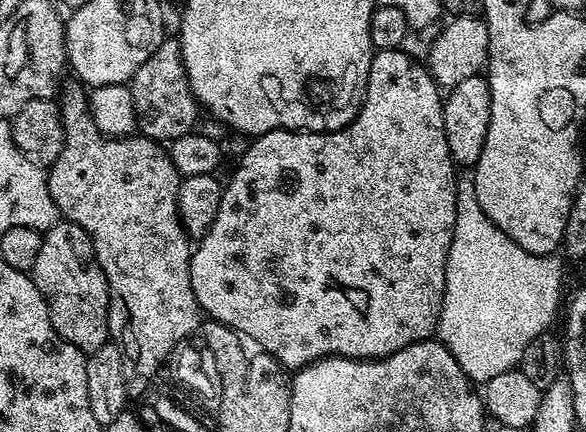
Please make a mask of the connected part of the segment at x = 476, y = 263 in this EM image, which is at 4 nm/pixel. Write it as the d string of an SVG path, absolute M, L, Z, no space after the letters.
M461 170L457 174L457 209L455 210L455 230L451 238L451 250L447 254L447 266L445 267L445 293L443 294L443 302L441 303L441 313L437 319L436 339L441 341L443 346L447 346L447 350L451 350L451 354L455 358L455 362L459 362L459 366L463 370L463 374L467 374L474 385L483 386L491 378L495 378L498 374L514 371L520 365L523 358L523 350L527 350L528 344L534 339L539 338L539 334L550 331L554 326L553 319L557 316L557 307L561 304L561 260L560 255L550 254L540 258L527 258L526 253L515 250L515 245L506 238L499 235L495 222L491 222L491 218L487 218L487 214L483 214L483 210L479 206L479 202L475 198L475 178L472 171Z

